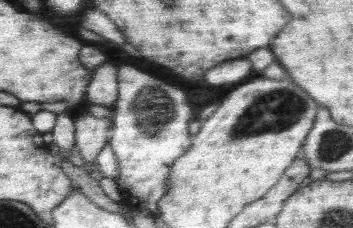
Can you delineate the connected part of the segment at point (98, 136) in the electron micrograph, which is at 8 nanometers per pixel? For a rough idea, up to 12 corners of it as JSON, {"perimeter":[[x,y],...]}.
{"perimeter":[[73,115],[75,148],[86,163],[108,145],[111,119]]}

